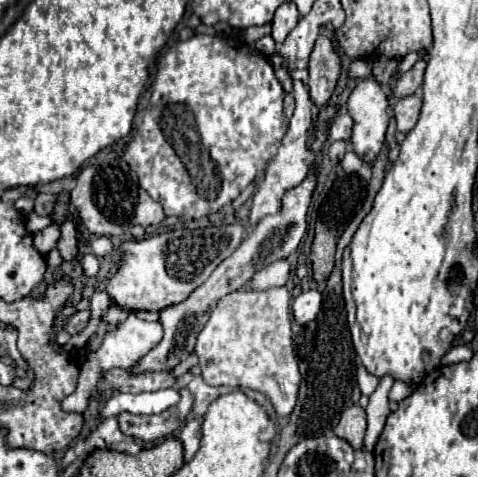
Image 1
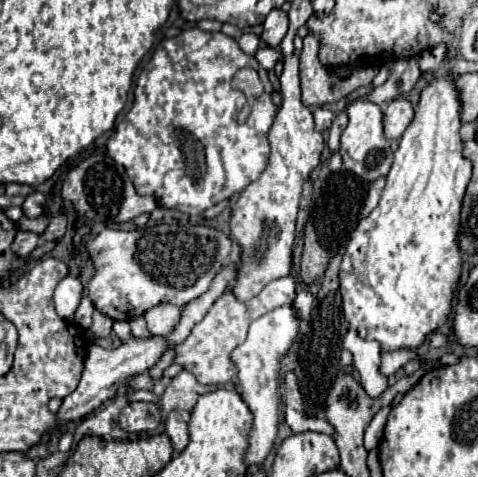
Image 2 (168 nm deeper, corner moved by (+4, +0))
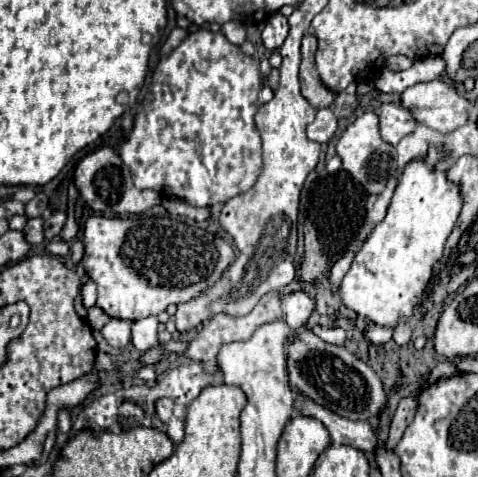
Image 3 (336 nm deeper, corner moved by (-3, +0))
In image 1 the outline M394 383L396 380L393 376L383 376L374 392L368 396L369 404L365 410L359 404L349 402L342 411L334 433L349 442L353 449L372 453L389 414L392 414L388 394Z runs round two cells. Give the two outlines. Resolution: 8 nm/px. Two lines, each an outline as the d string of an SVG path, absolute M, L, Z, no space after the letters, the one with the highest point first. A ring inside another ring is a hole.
M386 374L386 376L383 376L379 380L378 386L375 388L374 392L368 396L369 404L367 404L365 408L367 429L364 436L363 450L369 453L372 453L372 450L375 448L381 431L386 424L386 420L389 414L392 414L388 394L394 386L394 383L396 383L395 378Z
M349 402L349 405L342 411L334 433L349 442L353 449L360 451L364 449L366 429L366 410L359 404Z

